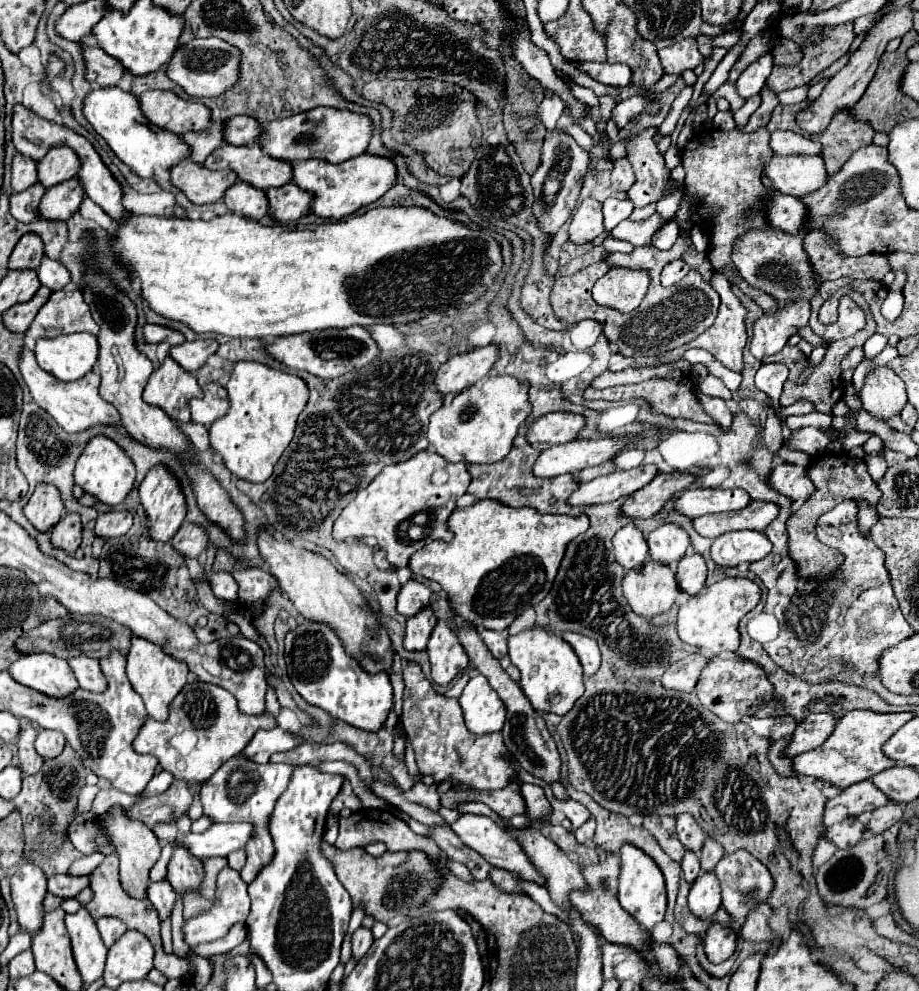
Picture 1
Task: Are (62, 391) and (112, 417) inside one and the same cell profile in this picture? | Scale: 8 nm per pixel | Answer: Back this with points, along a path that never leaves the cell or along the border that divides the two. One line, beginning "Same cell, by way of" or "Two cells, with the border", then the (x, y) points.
Same cell, by way of (69, 404), (90, 406)

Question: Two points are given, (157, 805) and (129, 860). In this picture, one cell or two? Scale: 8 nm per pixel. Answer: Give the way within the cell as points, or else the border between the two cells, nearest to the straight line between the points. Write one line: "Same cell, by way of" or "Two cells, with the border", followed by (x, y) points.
Two cells, with the border (123, 809), (123, 813), (126, 816), (128, 816), (130, 820), (137, 820), (143, 822), (144, 824), (146, 824), (148, 828), (151, 828), (153, 830)

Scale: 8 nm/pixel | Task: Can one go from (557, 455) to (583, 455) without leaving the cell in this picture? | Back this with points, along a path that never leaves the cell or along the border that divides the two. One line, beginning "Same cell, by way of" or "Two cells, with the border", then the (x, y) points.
Same cell, by way of (570, 458)

